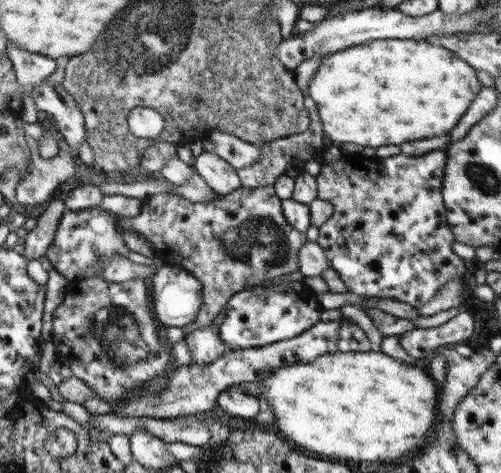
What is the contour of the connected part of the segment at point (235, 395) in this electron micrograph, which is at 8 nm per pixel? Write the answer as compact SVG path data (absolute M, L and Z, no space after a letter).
M237 384L228 386L226 390L219 392L216 402L221 411L231 419L253 419L262 410L257 397L244 394L241 388L237 388Z

